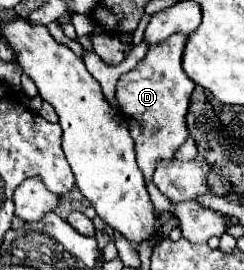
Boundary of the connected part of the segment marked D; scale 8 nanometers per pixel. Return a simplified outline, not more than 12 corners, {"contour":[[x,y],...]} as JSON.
{"contour":[[186,36],[150,46],[116,100],[152,180],[190,138]]}

